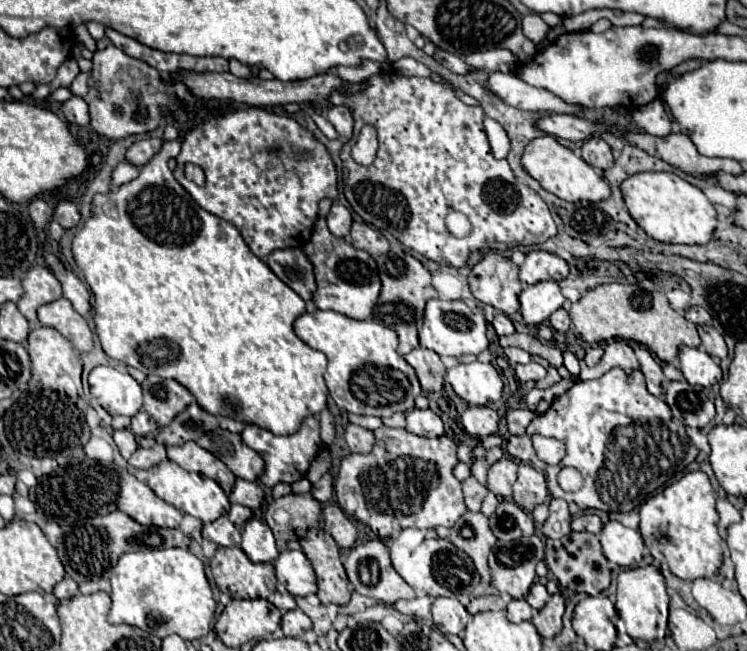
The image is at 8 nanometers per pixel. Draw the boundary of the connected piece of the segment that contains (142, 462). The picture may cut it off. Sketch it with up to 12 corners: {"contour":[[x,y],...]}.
{"contour":[[138,447],[128,459],[136,469],[150,469],[166,459],[166,447]]}

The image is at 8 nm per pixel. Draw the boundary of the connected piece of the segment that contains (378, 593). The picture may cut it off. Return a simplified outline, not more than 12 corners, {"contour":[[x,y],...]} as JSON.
{"contour":[[380,539],[344,561],[352,587],[394,605],[414,589],[394,571]]}

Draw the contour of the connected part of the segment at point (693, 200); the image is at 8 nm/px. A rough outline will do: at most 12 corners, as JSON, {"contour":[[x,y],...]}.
{"contour":[[676,173],[622,183],[656,241],[706,245],[716,209]]}

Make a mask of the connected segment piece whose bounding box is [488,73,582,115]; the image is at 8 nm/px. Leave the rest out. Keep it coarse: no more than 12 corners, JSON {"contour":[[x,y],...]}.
{"contour":[[512,73],[488,77],[492,93],[524,111],[582,111]]}

